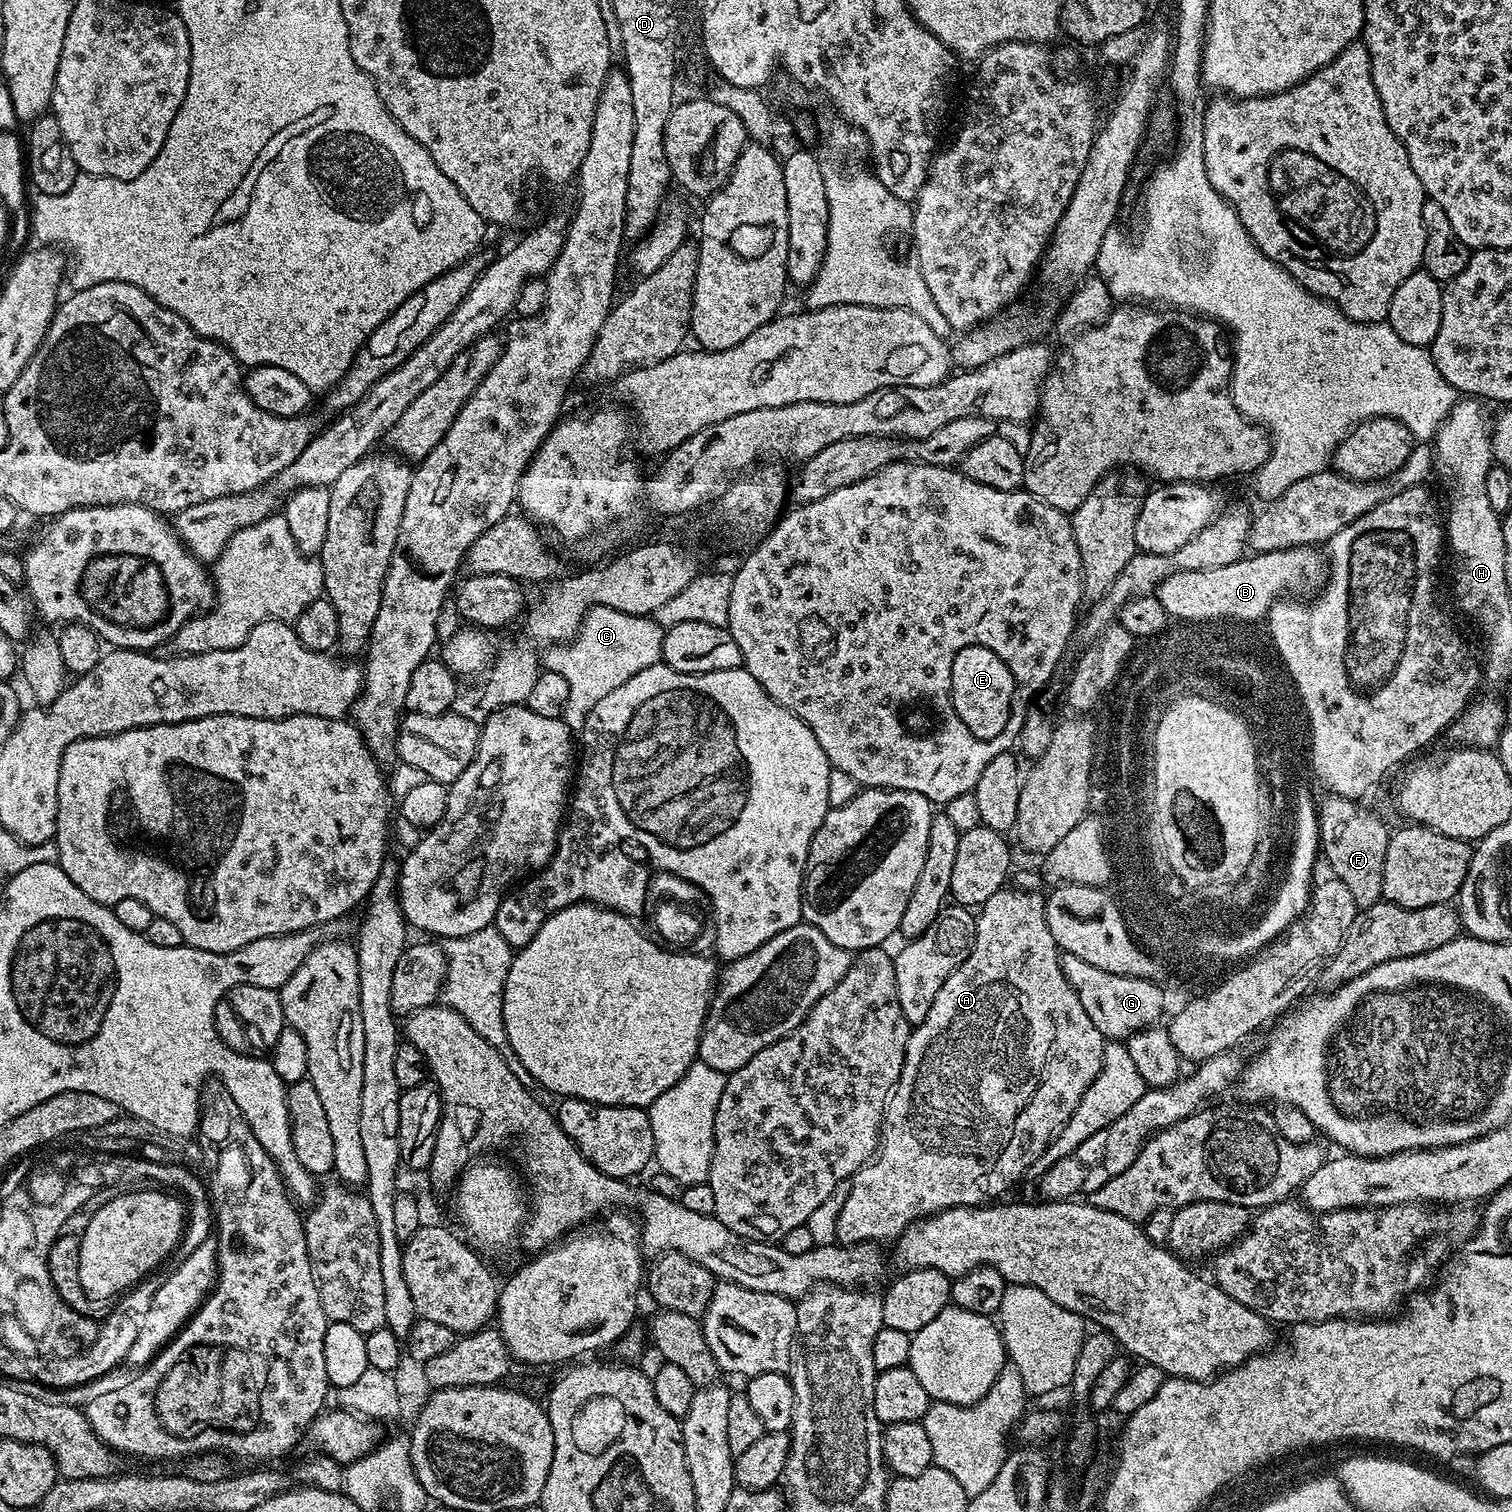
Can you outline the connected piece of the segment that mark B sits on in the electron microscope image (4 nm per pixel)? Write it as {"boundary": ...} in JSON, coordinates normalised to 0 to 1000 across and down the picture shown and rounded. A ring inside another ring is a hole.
{"boundary":[[[870,361],[832,365],[803,377],[775,379],[765,387],[763,394],[766,398],[769,398],[769,403],[771,403],[776,411],[783,410],[795,413],[800,411],[829,413],[831,410],[836,409],[845,397],[854,392],[852,392],[854,389],[858,389],[860,392],[858,393],[862,396],[872,394],[880,383],[878,377],[880,373],[876,369],[876,366]]]}

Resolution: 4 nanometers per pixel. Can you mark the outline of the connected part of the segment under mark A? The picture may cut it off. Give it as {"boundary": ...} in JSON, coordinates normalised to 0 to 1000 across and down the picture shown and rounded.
{"boundary":[[[665,586],[661,588],[660,591],[657,591],[657,594],[655,594],[651,598],[647,599],[647,605],[646,606],[646,620],[644,620],[644,626],[642,628],[642,631],[639,634],[639,636],[636,636],[636,639],[634,639],[634,642],[631,642],[631,644],[628,644],[628,647],[626,647],[623,655],[620,655],[620,657],[618,657],[618,663],[615,665],[615,671],[612,671],[612,673],[609,677],[605,678],[601,683],[601,691],[599,692],[599,697],[598,698],[598,704],[595,708],[595,712],[590,721],[589,725],[587,726],[587,731],[585,732],[585,742],[582,745],[582,759],[581,764],[575,767],[563,777],[562,782],[560,784],[561,789],[558,791],[558,794],[556,796],[556,800],[552,802],[553,806],[553,818],[555,822],[560,824],[562,823],[573,823],[575,821],[583,821],[582,820],[592,821],[597,815],[601,813],[601,810],[606,809],[606,807],[616,804],[617,802],[622,802],[624,799],[636,799],[638,798],[648,798],[651,795],[658,794],[669,783],[672,783],[678,777],[679,772],[688,763],[692,761],[692,758],[696,754],[698,749],[703,745],[704,743],[710,737],[711,732],[713,731],[714,728],[718,722],[719,720],[724,716],[725,711],[727,710],[728,706],[729,705],[729,697],[731,691],[731,685],[728,683],[721,676],[721,673],[716,667],[714,663],[714,659],[709,653],[706,648],[705,644],[703,644],[702,638],[702,629],[697,623],[697,618],[694,618],[694,612],[692,610],[692,602],[690,601],[691,593],[687,589],[677,589],[673,586]]]}

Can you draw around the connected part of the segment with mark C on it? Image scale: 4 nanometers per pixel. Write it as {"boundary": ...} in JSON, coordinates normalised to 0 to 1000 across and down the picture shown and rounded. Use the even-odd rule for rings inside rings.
{"boundary":[[[396,399],[390,402],[377,423],[360,429],[362,431],[358,433],[359,441],[372,446],[376,452],[376,464],[371,476],[379,485],[382,485],[386,481],[390,470],[404,456],[411,454],[422,444],[437,438],[440,417],[432,408],[411,406],[405,401]]]}

